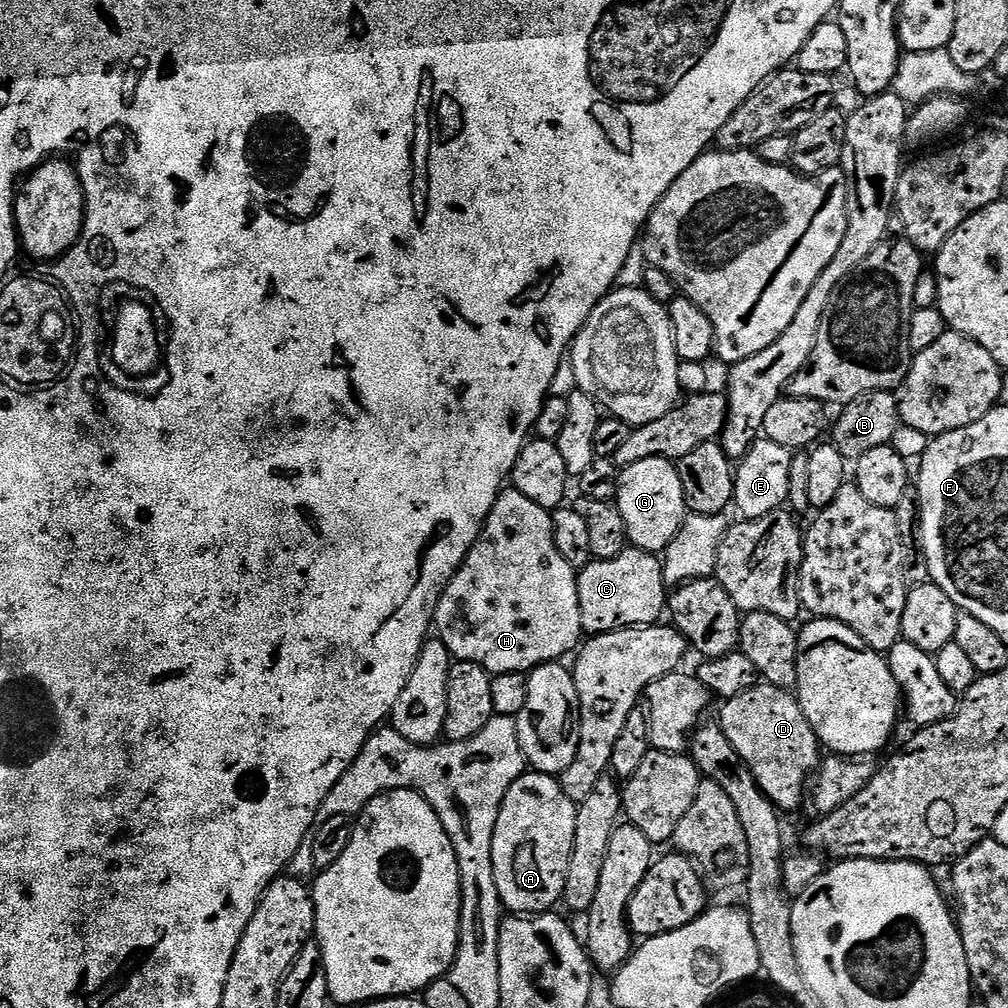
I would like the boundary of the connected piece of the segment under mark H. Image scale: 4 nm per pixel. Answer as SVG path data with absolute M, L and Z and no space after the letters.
M504 490L501 491L500 495L496 497L494 506L490 510L490 514L486 518L483 530L480 531L479 538L472 543L472 548L468 552L468 557L460 563L460 567L456 569L454 575L452 575L452 580L444 588L444 593L440 595L440 601L436 604L436 611L434 613L434 632L435 635L440 639L443 644L448 648L448 652L456 660L465 660L466 662L474 662L478 666L482 666L488 671L489 676L494 677L498 674L510 674L511 672L523 672L525 674L532 671L533 668L537 668L539 664L551 664L553 662L563 661L564 655L569 652L569 654L575 653L577 649L581 647L582 644L582 633L584 632L584 627L582 626L582 614L580 613L580 603L578 602L578 582L576 577L578 575L577 569L570 566L570 562L566 562L566 558L562 558L562 554L558 554L558 546L554 546L554 530L552 529L552 512L544 509L538 503L531 501L526 495L515 491L515 490Z

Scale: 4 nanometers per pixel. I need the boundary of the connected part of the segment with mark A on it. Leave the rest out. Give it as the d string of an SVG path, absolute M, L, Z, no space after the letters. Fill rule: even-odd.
M525 770L517 780L506 790L504 801L498 814L498 822L494 826L494 838L492 839L492 865L494 866L494 886L498 886L501 905L512 914L539 914L555 909L561 903L566 886L566 870L570 870L570 854L574 850L574 826L578 826L576 817L577 805L562 790L559 779L548 776L544 772Z

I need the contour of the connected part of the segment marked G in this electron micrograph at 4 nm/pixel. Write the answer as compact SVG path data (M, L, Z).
M645 458L623 469L614 503L622 514L622 522L626 522L629 545L653 554L663 553L670 546L686 517L682 478L676 464L666 458Z

